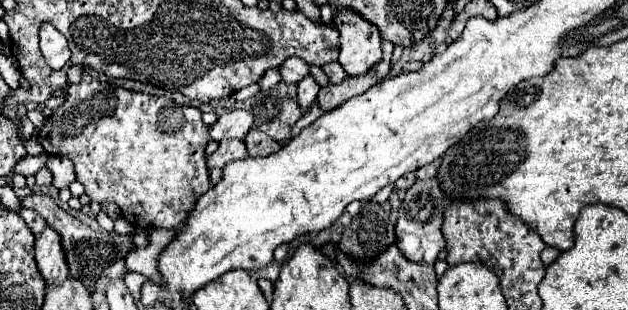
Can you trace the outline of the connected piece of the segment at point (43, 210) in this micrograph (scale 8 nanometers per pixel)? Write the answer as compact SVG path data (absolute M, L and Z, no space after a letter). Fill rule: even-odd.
M32 193L28 197L22 197L20 199L20 205L22 207L28 207L28 209L34 209L44 221L46 225L50 225L54 231L60 233L60 239L62 239L62 249L64 249L64 255L66 255L66 261L68 261L68 269L70 269L70 277L76 279L76 281L98 281L102 277L102 269L108 267L110 263L114 263L116 259L124 257L126 251L130 251L134 247L132 243L132 237L128 235L110 235L110 233L96 233L92 231L90 227L86 227L82 221L78 221L76 217L72 217L70 213L66 213L64 209L60 209L54 199L46 193Z

